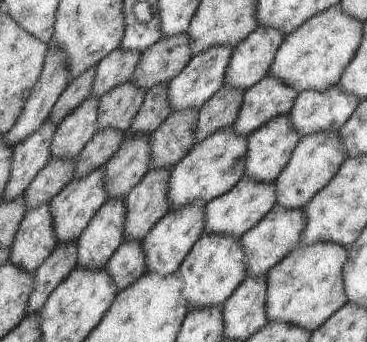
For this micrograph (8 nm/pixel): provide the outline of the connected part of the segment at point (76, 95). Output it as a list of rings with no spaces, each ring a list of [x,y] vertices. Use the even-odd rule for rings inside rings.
[[[97,65],[86,68],[78,76],[72,78],[68,88],[58,97],[48,120],[58,124],[72,111],[76,110],[80,103],[91,95]]]

